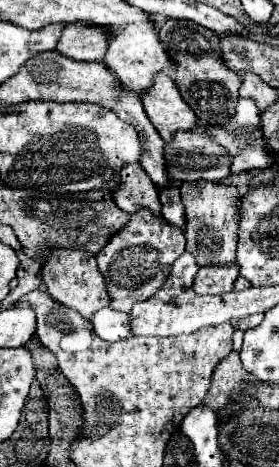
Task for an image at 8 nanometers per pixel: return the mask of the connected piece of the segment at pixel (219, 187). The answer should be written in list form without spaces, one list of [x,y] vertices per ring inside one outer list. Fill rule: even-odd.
[[[184,181],[180,193],[186,207],[186,251],[196,257],[198,265],[234,265],[238,241],[238,205],[242,197],[238,187],[224,181]]]

